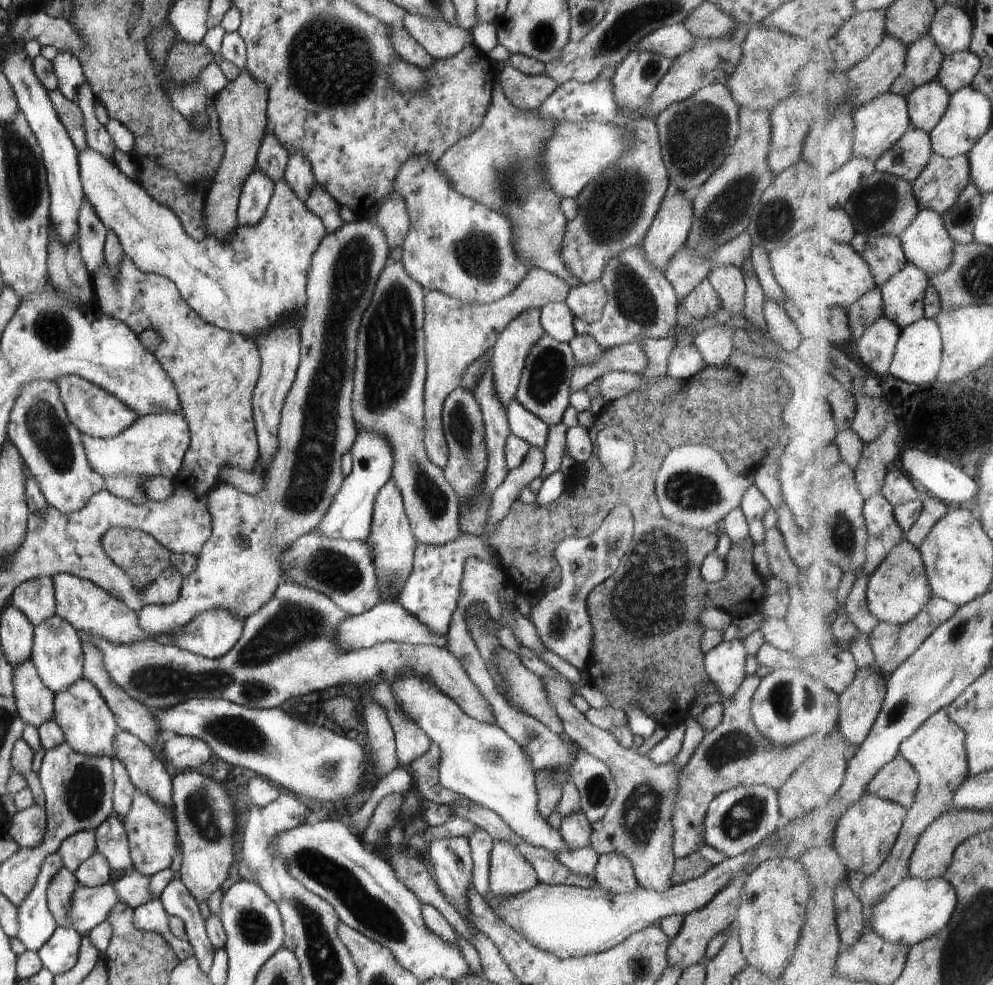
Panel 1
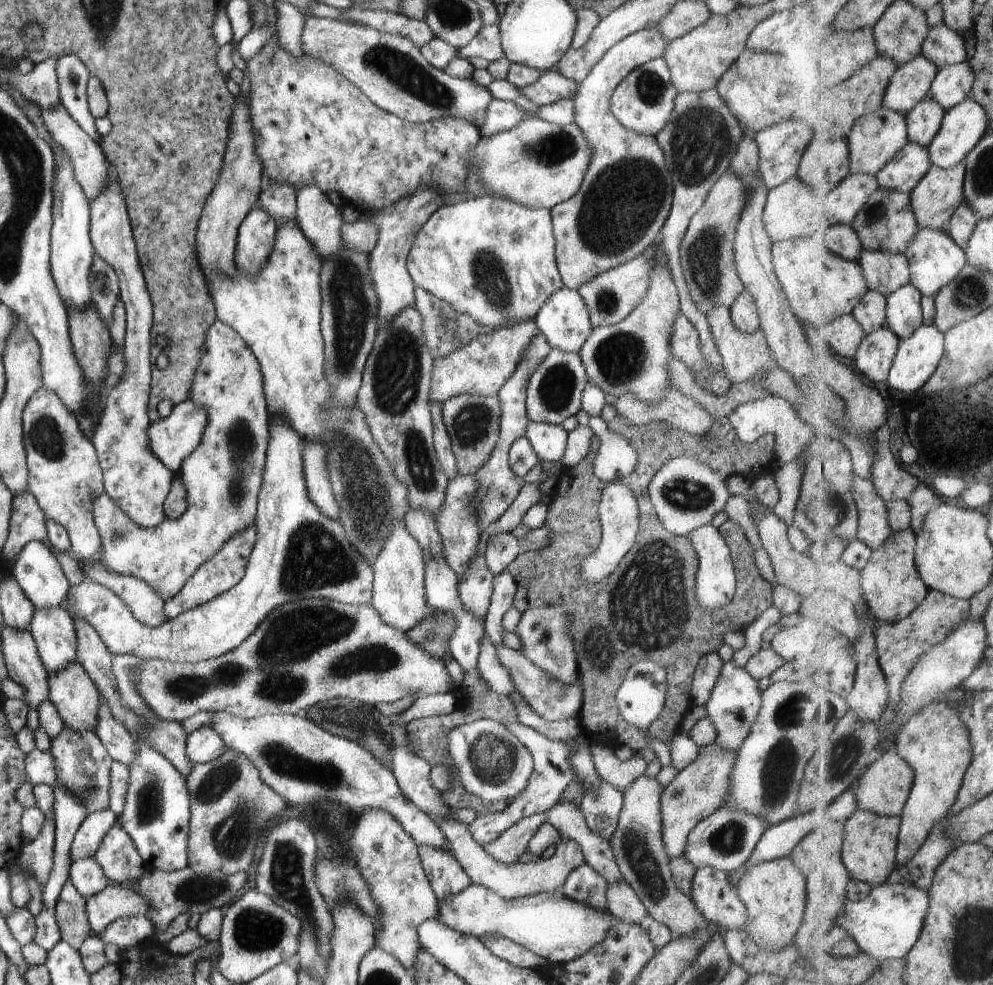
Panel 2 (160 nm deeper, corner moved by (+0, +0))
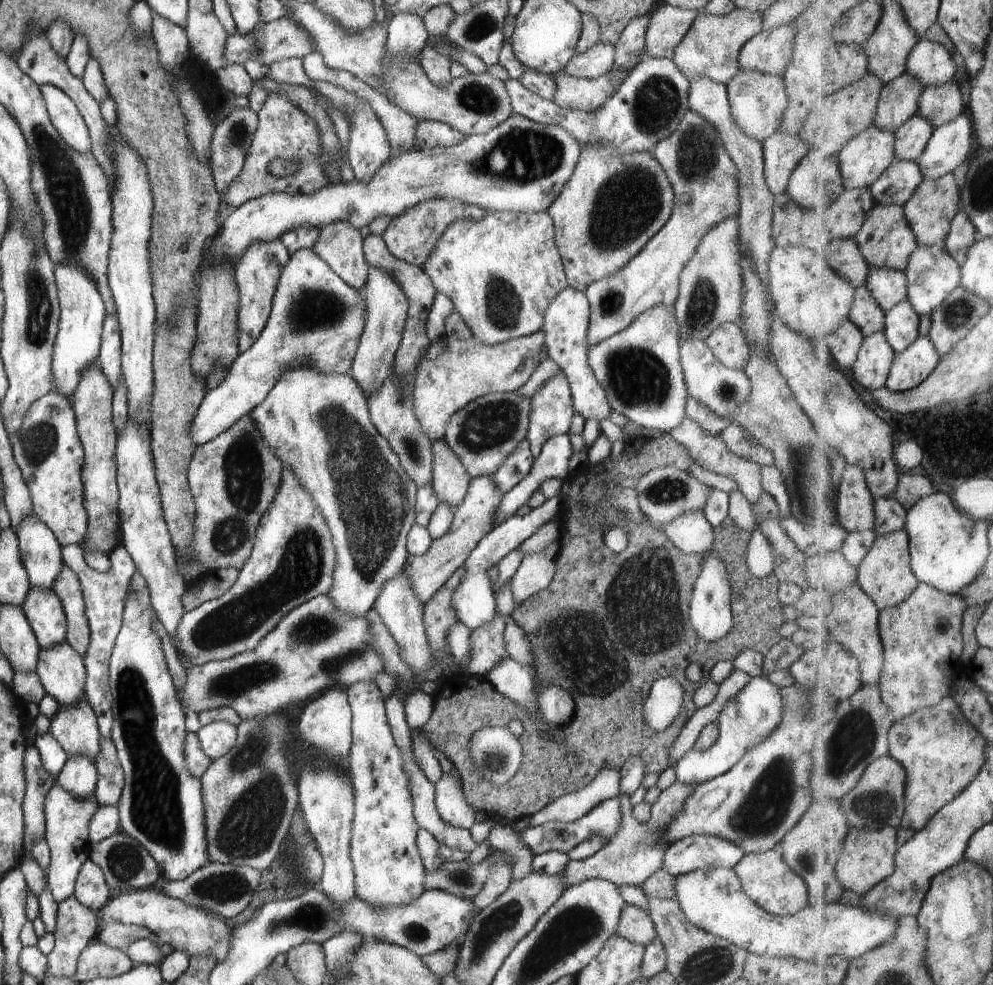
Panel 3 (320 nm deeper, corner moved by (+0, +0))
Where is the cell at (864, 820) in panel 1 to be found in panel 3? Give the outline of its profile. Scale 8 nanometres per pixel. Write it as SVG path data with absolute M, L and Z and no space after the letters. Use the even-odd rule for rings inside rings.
M887 826L880 830L851 827L837 864L837 873L842 886L845 890L854 891L860 897L868 894L897 872L897 855L900 847L899 830L896 827Z

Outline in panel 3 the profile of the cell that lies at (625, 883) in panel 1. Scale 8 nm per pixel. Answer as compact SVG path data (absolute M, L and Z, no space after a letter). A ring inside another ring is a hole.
M628 904L621 912L616 933L631 943L643 947L657 936L655 924L652 922L649 913L640 907Z

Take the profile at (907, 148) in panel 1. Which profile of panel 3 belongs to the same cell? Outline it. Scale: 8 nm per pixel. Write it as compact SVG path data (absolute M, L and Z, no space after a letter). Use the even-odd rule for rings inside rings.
M896 158L871 191L880 205L905 207L925 180L920 163Z

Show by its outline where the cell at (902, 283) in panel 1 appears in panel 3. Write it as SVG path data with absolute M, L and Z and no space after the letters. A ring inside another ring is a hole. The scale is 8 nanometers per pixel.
M908 298L887 314L886 336L896 354L906 352L920 338L921 316Z

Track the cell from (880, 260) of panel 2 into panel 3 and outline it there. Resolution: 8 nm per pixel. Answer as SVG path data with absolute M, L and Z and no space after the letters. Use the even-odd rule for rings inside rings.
M872 267L867 285L886 314L909 298L908 275L896 269Z

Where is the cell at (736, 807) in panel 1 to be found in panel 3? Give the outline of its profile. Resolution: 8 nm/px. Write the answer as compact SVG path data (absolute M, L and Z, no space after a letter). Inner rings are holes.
M690 835L665 850L662 869L672 876L718 867L734 868L744 856L734 843L712 835Z

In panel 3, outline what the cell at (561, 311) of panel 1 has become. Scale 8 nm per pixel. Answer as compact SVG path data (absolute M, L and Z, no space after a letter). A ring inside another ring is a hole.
M569 286L561 291L546 309L542 332L545 336L548 356L567 376L575 412L585 419L601 421L608 419L613 408L608 402L604 387L596 380L587 361L588 321L589 302L586 295Z

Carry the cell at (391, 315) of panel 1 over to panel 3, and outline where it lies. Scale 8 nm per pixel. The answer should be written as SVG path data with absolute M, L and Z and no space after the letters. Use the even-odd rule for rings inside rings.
M393 368L391 369L391 375L389 379L382 385L382 388L372 397L367 400L369 408L370 418L372 424L376 427L376 430L388 441L390 448L394 451L394 454L398 457L402 468L414 479L418 488L421 486L432 485L433 474L433 454L432 443L430 439L423 433L415 414L413 413L413 382L417 377L417 372L410 379L398 379L393 374Z

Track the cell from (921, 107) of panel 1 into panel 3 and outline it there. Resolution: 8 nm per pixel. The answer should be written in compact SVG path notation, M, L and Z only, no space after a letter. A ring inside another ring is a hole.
M918 114L916 117L912 117L895 132L897 136L897 158L919 163L935 130L922 115Z

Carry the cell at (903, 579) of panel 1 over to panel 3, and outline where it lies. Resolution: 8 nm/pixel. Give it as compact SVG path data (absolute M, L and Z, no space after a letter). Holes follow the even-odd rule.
M906 529L887 535L879 535L872 552L858 567L858 570L858 582L868 593L868 596L876 601L881 611L902 604L919 589L922 583L913 569L911 538Z

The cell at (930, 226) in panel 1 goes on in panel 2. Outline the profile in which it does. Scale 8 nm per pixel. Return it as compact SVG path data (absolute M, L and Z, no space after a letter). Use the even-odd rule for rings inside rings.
M921 229L917 241L909 246L906 254L911 262L912 280L924 297L936 297L961 276L969 264L967 252L949 235L948 230Z

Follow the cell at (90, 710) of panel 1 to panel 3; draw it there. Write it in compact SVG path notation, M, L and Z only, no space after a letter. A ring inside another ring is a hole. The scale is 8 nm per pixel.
M68 641L56 643L50 648L39 647L35 672L45 691L60 705L75 705L84 695L84 661Z

